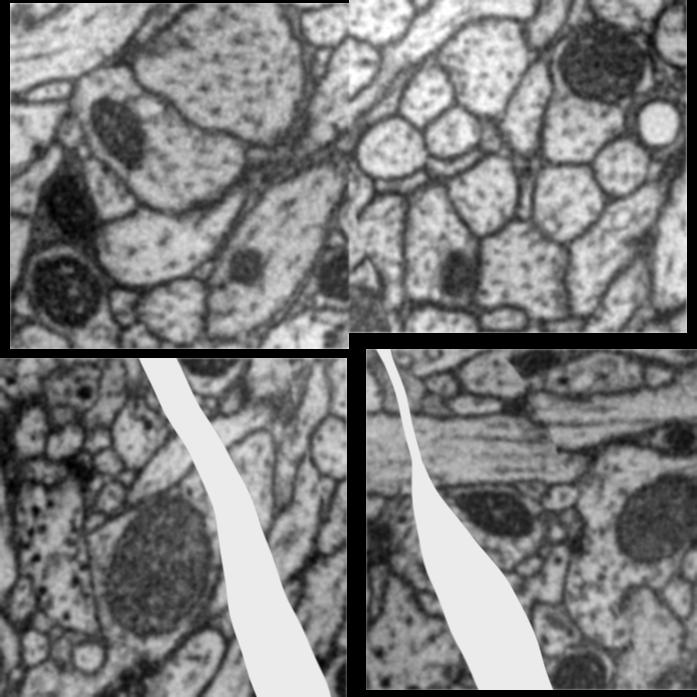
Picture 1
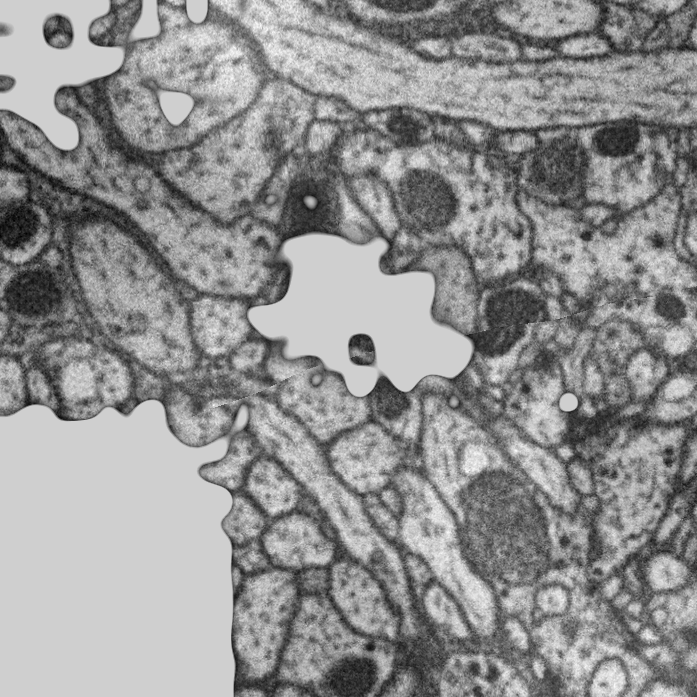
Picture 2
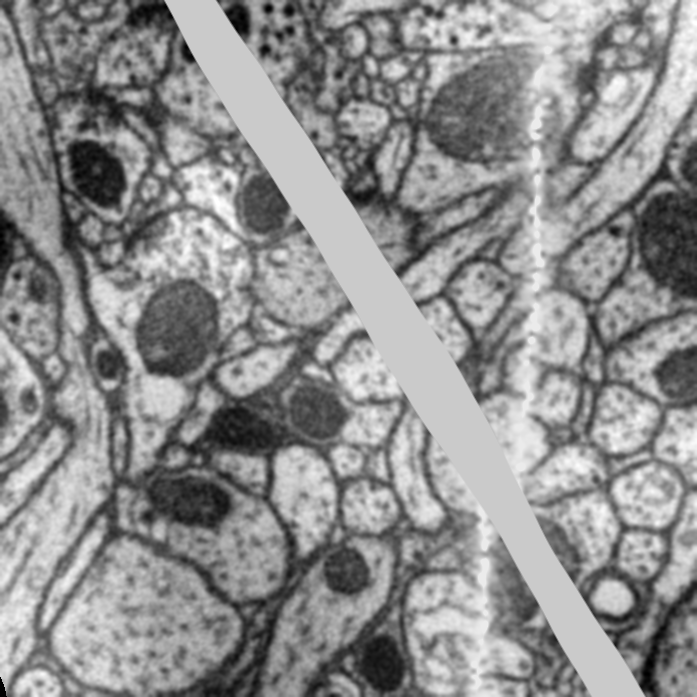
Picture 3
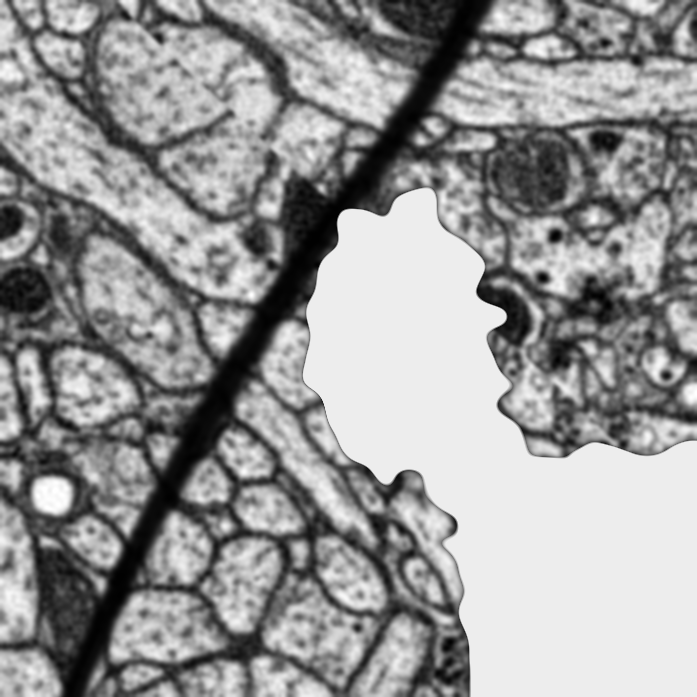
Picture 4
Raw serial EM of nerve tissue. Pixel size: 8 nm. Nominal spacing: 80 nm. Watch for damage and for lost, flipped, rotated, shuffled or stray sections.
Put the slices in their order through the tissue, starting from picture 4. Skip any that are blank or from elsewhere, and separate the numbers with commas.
4, 2, 1, 3

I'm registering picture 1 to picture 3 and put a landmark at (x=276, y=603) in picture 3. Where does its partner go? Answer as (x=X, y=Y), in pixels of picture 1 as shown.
(x=262, y=187)

